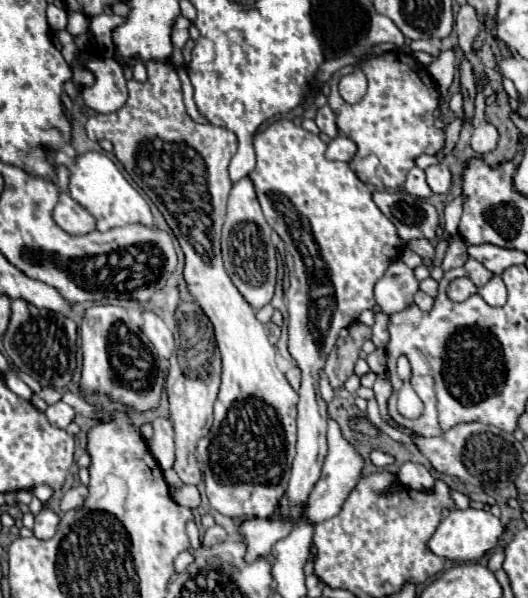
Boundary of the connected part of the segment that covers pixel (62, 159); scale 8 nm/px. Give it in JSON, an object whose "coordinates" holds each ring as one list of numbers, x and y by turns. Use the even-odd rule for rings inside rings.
{"coordinates":[[54,149,48,151,48,159,54,165,64,165,70,171,70,195,88,209,94,219,96,227,100,231,108,231,112,227,126,227,132,223,142,223,146,227,154,227,154,219,150,213,148,203,142,199,142,195,124,179,120,169,104,155,104,153,84,153,78,157,68,157,64,151]]}

